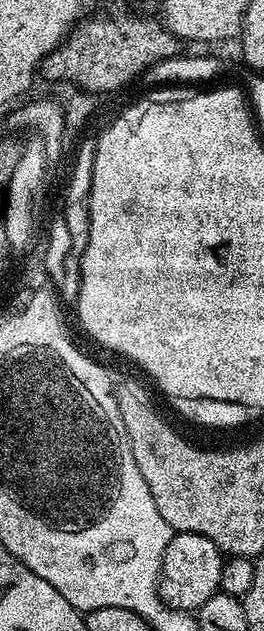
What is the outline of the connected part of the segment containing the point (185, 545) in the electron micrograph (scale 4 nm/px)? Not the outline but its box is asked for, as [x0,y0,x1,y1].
[160,532,225,610]

